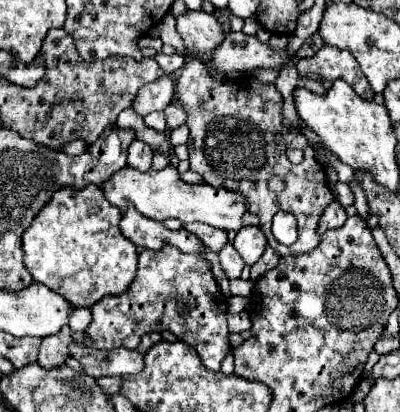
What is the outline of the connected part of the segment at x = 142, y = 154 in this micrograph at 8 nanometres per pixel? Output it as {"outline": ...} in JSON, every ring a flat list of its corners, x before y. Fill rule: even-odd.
{"outline":[[135,139,131,145,129,145,129,159,127,159,127,165,139,169,139,171,147,171,151,167,151,157,153,157,153,151,147,143]]}

